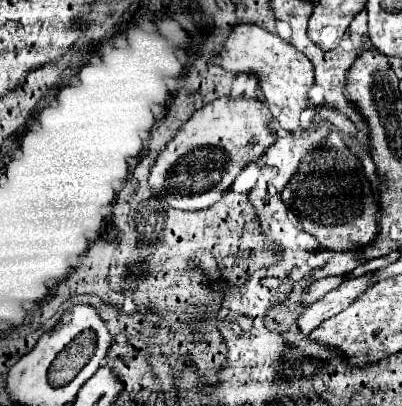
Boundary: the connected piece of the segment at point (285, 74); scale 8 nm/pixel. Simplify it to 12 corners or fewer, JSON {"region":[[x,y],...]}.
{"region":[[236,24],[212,58],[256,76],[272,116],[300,130],[302,112],[356,132],[338,110],[308,104],[310,60],[256,24]]}

